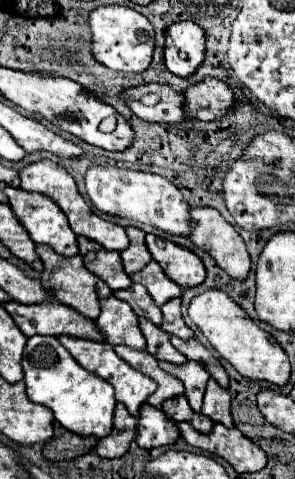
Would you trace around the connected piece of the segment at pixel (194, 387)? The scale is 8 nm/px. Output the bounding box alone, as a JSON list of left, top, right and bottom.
[159,361,209,411]

